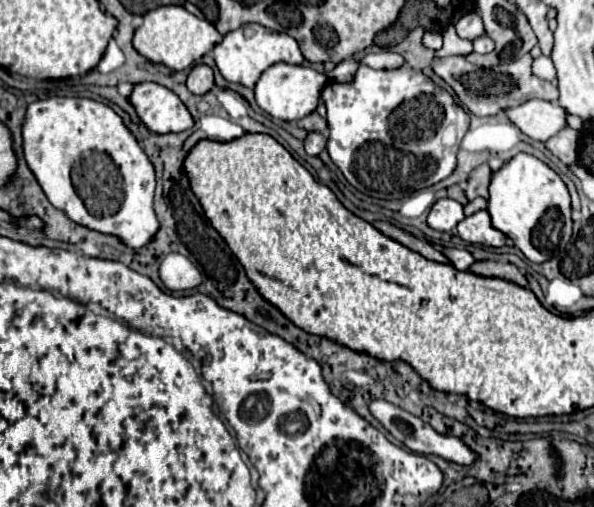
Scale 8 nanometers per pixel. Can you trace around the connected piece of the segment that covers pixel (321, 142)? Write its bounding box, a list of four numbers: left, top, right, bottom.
[303,133,325,155]

